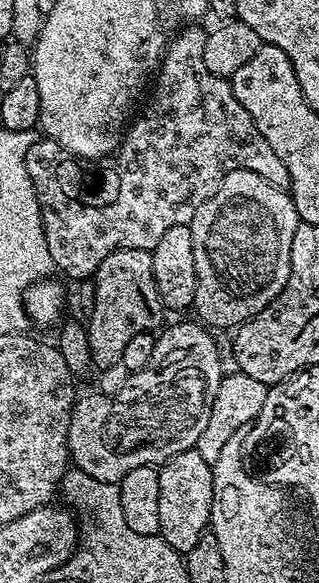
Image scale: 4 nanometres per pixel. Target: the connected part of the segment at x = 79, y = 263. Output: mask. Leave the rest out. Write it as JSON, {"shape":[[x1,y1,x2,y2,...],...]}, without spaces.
{"shape":[[189,24,175,35,174,41,164,51,151,83,152,99,127,127,130,132,146,130,148,140,142,148,146,148,144,158,152,158,152,162,116,162,111,156,91,164,75,156,68,162,34,162,32,158,38,154,38,150,26,152,26,172,30,172,30,180,38,196,52,264,66,277,73,280,91,279,102,260,106,260,106,256,115,250,151,252,158,240,162,240,163,234,170,232,170,228,189,225,198,208,202,208,202,204,206,204,206,200,218,192,225,176,235,170,253,170,278,189,289,189,290,172,286,172,286,164,282,164,274,148,266,144,266,136,258,132,250,112,238,104,231,81,214,76,214,72,206,68,202,52,208,35,200,28,199,25]]}

